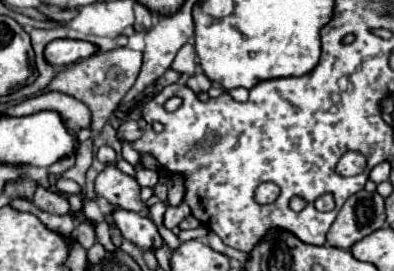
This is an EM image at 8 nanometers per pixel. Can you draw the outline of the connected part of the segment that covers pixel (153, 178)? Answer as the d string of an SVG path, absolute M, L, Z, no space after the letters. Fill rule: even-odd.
M140 166L140 168L136 168L136 180L140 182L141 187L156 186L156 182L158 182L158 172Z

